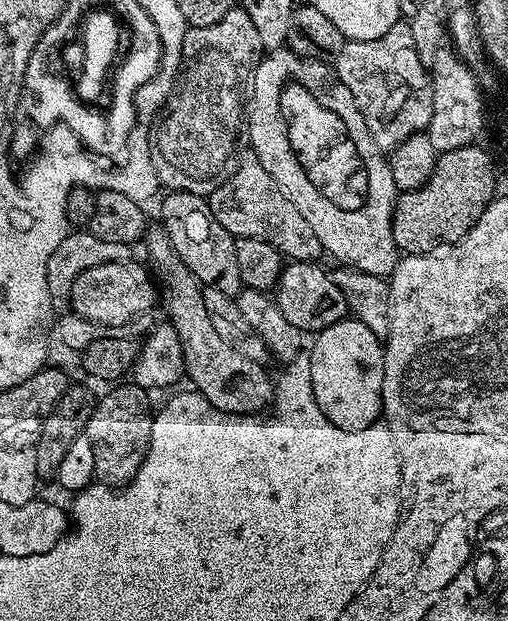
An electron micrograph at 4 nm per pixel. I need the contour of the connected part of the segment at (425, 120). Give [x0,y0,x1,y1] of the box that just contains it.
[334,20,434,152]

